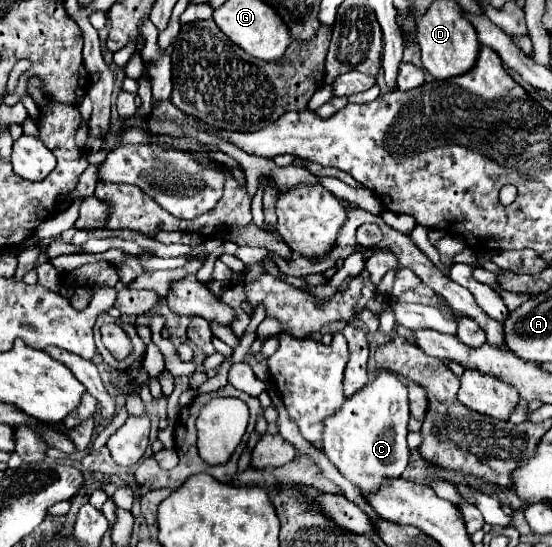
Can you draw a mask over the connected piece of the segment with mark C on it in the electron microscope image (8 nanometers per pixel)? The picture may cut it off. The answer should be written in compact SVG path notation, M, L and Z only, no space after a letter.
M380 372L364 390L324 422L324 454L360 490L376 490L380 482L398 478L408 466L408 390L392 372Z

